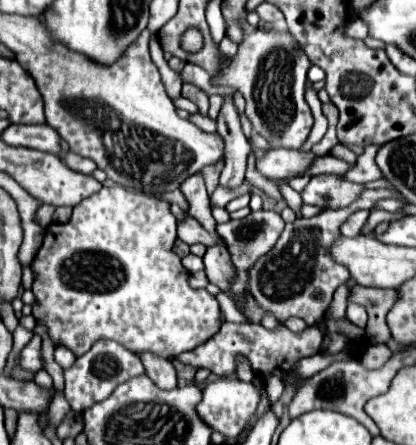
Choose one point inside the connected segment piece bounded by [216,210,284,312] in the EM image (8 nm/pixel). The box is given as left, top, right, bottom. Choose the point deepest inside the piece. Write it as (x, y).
(248, 239)

